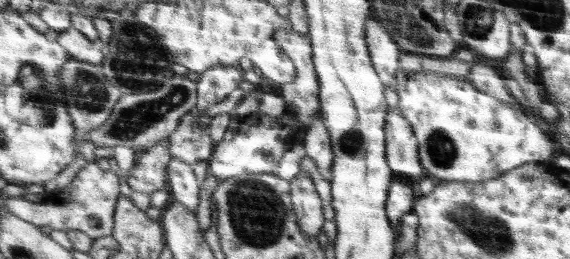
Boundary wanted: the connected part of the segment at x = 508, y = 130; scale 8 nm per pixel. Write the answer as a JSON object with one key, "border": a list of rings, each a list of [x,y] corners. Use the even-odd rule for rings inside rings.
{"border":[[[418,70],[408,74],[406,80],[397,81],[398,109],[411,123],[419,138],[419,154],[430,178],[446,181],[483,182],[498,178],[498,173],[510,171],[530,161],[544,161],[552,155],[552,143],[522,111],[512,103],[504,103],[463,77],[445,75],[430,70]]]}

